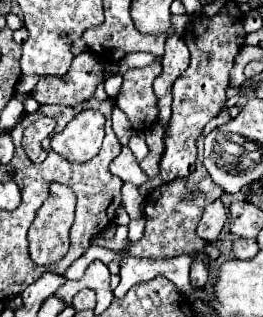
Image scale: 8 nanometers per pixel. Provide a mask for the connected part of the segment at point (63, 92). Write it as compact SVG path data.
M86 52L72 60L70 72L62 78L40 78L32 90L32 98L40 104L78 106L92 98L96 86L104 80L104 64L98 56Z

